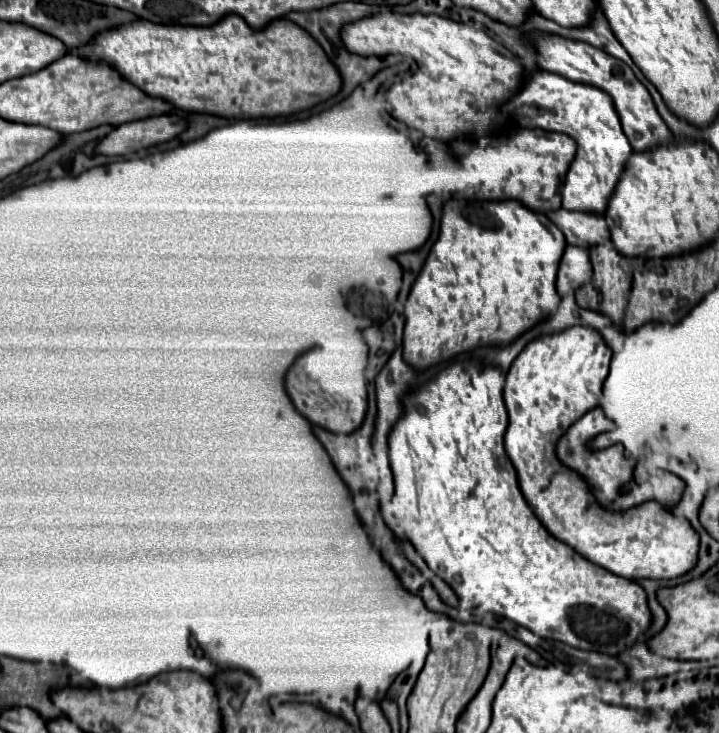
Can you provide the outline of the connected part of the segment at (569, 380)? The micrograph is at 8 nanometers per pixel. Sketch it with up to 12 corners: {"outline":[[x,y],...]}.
{"outline":[[590,326],[512,362],[506,454],[554,538],[628,580],[680,578],[700,538],[646,502],[602,510],[556,442],[598,406]]}

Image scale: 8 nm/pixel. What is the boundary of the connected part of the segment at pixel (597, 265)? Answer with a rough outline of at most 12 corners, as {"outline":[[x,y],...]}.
{"outline":[[612,242],[590,248],[590,282],[576,288],[582,308],[622,326],[636,258]]}

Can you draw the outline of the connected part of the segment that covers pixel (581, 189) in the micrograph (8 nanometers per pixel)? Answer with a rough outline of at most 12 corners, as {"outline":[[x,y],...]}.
{"outline":[[524,74],[502,106],[578,150],[562,206],[606,210],[632,150],[606,92]]}

